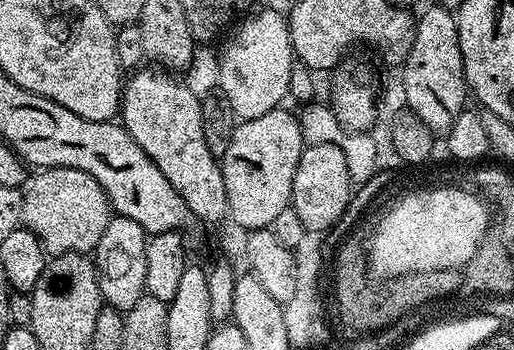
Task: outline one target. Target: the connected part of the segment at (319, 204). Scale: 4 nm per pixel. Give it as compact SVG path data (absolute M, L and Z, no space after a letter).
M307 144L293 175L291 207L297 212L304 231L309 228L322 228L329 224L344 221L343 203L352 185L349 164L345 164L345 152L337 144Z

